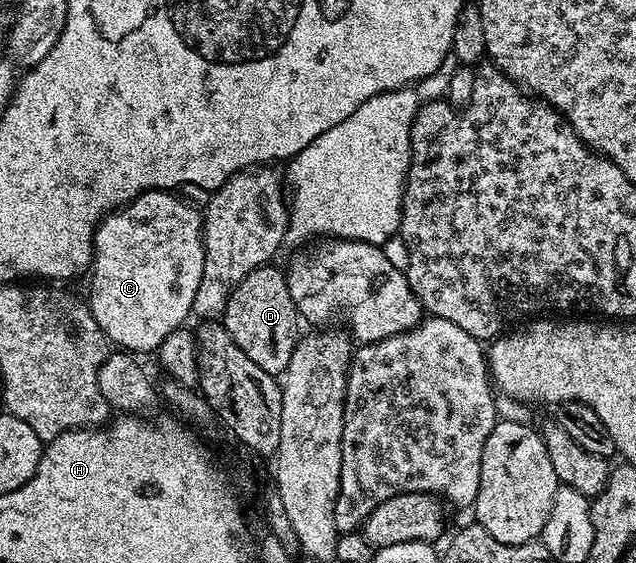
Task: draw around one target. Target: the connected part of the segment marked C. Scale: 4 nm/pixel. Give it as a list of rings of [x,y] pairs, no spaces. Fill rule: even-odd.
[[[147,189],[135,200],[113,210],[93,237],[93,282],[89,285],[87,304],[95,323],[118,350],[134,355],[152,354],[171,335],[190,320],[195,291],[203,279],[205,240],[201,237],[203,217],[173,191]]]

